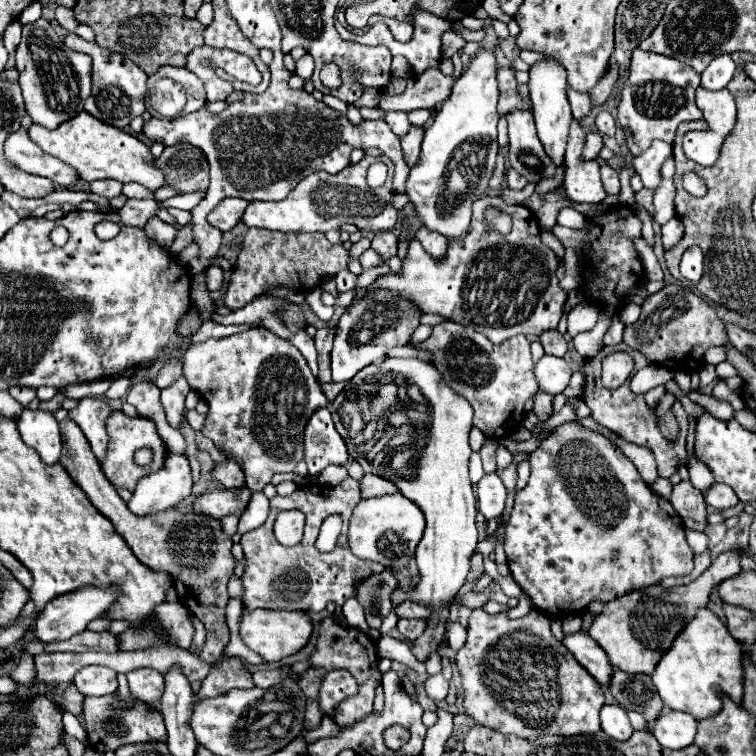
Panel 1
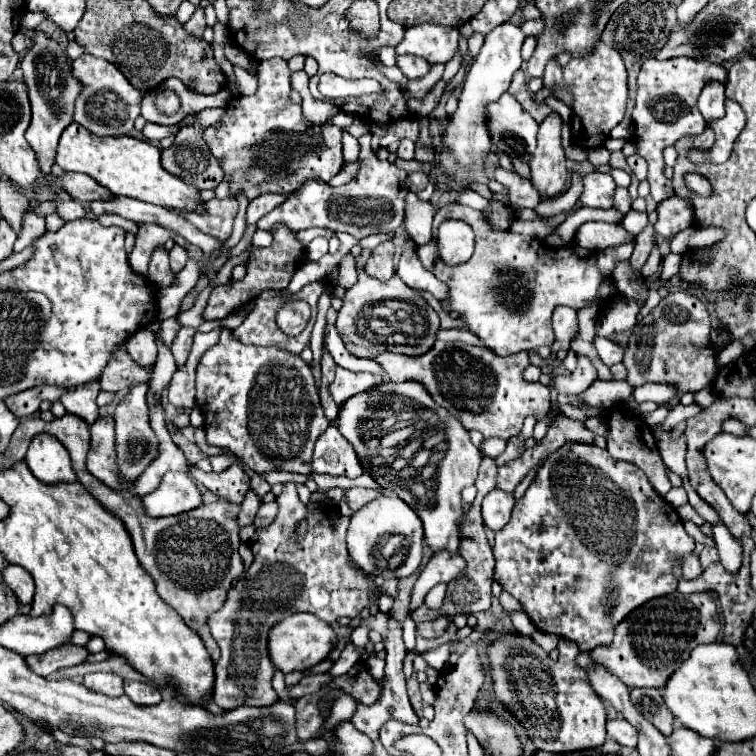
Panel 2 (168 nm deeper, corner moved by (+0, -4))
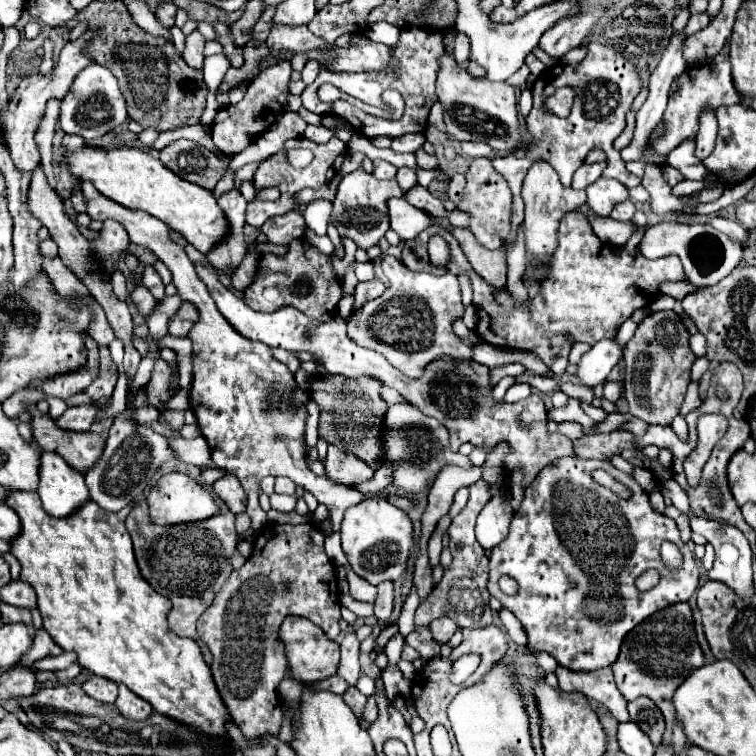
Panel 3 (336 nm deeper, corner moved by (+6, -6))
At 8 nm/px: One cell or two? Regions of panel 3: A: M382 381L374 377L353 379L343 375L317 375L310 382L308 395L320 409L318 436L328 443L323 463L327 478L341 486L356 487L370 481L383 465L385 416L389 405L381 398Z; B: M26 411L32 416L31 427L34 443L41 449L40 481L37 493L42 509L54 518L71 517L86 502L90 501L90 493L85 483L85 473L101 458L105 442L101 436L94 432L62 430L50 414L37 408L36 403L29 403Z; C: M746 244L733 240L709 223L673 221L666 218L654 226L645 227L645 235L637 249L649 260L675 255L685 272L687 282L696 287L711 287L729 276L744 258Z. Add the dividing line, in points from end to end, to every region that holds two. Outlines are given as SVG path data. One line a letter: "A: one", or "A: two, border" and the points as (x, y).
A: two, border (329, 445), (333, 444), (339, 449), (351, 453), (375, 470)
B: two, border (41, 451), (48, 450), (58, 453), (75, 469), (84, 473)
C: one

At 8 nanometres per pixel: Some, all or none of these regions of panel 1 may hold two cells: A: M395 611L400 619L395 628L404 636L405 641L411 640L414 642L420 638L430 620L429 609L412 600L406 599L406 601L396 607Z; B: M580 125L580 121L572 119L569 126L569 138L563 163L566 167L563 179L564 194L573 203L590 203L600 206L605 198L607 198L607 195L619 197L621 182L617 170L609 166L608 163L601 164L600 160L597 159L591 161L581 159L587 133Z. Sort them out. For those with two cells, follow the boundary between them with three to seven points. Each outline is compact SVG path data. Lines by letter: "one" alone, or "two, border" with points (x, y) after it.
A: two, border (429, 618), (411, 617), (400, 619)
B: two, border (601, 164), (599, 167), (600, 178), (607, 194)

